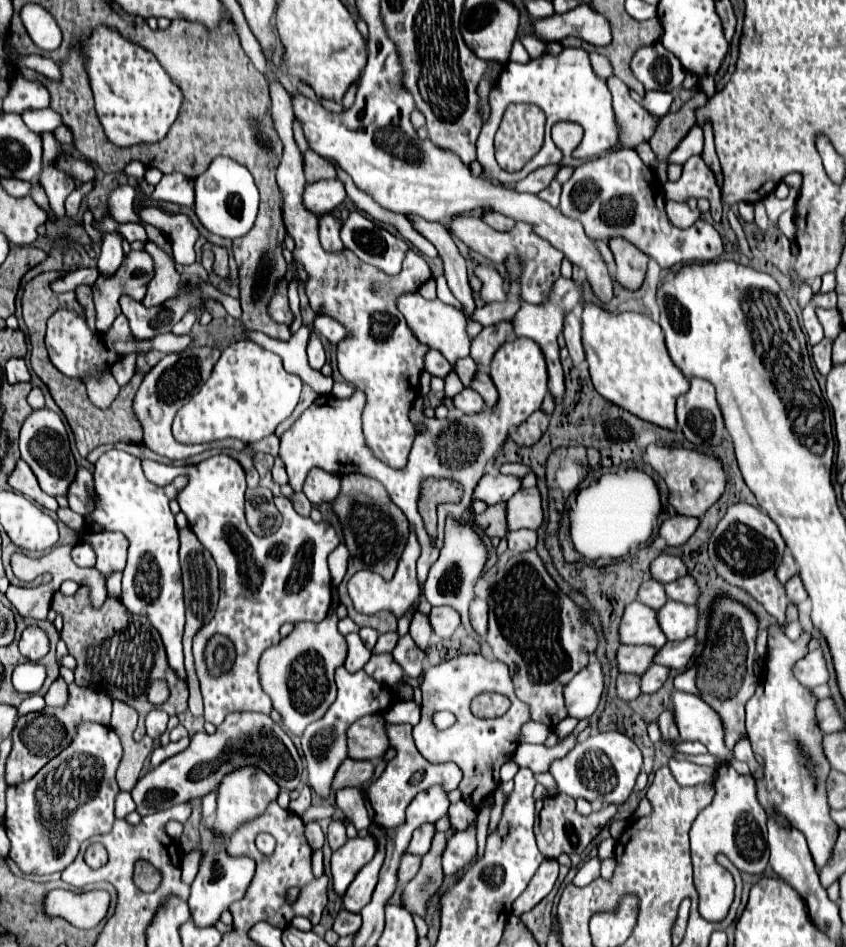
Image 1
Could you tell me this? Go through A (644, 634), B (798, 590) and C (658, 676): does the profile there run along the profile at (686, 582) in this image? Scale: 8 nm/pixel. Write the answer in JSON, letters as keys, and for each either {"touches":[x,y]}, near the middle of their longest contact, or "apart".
{"A":"apart","B":"apart","C":"apart"}

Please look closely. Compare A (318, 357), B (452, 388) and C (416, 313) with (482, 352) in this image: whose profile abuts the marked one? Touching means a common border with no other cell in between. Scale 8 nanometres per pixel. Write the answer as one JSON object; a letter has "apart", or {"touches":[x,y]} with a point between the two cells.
{"A":"apart","B":"apart","C":{"touches":[469,346]}}

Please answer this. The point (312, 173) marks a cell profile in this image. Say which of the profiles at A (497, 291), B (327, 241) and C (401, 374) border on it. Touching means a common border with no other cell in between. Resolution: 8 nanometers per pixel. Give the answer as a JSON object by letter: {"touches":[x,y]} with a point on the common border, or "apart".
{"A":"apart","B":"apart","C":{"touches":[302,169]}}

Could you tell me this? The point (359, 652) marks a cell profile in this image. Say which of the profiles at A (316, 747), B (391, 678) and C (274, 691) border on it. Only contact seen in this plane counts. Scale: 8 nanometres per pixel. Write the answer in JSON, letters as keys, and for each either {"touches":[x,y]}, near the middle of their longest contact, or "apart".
{"A":{"touches":[351,671]},"B":{"touches":[367,661]},"C":{"touches":[347,650]}}

